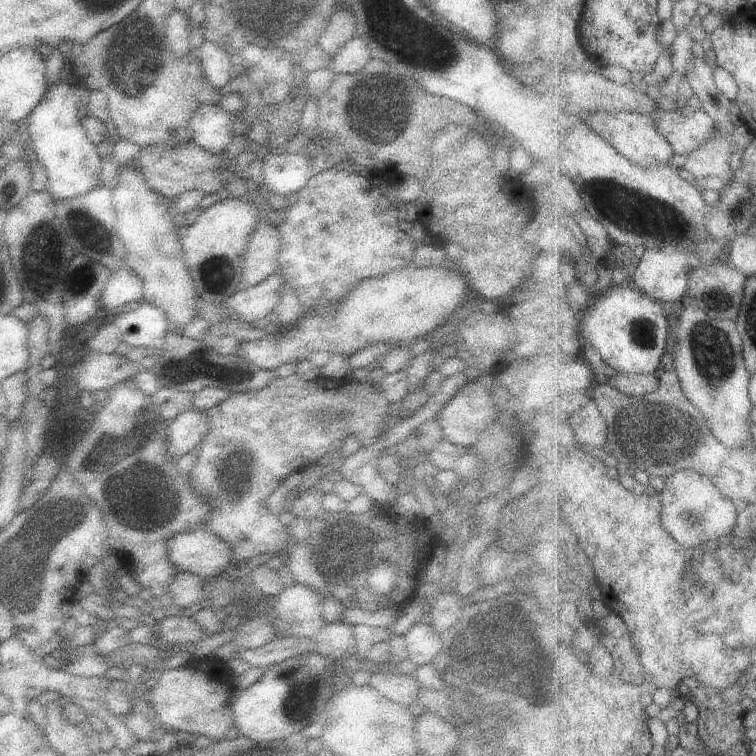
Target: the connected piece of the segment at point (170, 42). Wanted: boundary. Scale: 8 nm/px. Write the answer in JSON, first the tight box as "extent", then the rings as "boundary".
{"extent":[164,9,193,58],"boundary":[[[173,9],[164,28],[165,40],[173,56],[181,58],[181,56],[192,54],[190,39],[192,31],[193,25],[190,22],[190,15]]]}

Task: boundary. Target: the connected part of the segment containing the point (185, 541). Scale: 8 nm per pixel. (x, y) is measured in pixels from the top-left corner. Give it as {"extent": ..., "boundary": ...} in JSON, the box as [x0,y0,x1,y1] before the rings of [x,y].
{"extent":[167,526,231,583],"boundary":[[[199,526],[179,532],[167,540],[167,558],[178,571],[189,571],[204,583],[221,576],[231,564],[231,548],[211,532],[209,526]]]}

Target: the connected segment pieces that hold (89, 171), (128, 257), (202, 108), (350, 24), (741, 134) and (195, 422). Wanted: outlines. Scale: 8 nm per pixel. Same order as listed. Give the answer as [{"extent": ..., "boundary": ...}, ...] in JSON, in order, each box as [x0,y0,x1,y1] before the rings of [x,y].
[{"extent":[17,76,101,202],"boundary":[[[58,76],[45,90],[43,98],[17,134],[28,151],[39,159],[45,168],[50,195],[61,202],[77,196],[81,198],[91,188],[98,186],[97,176],[101,172],[101,159],[80,123],[83,102],[83,94],[71,86],[67,78]]]},{"extent":[113,162,198,327],"boundary":[[[129,162],[117,168],[117,184],[113,188],[115,232],[125,247],[123,265],[139,276],[142,282],[142,300],[163,311],[170,327],[189,324],[198,310],[198,294],[181,250],[182,232],[174,225],[175,219],[167,212],[168,199],[148,187],[139,166]]]},{"extent":[189,103,234,155],"boundary":[[[201,103],[189,120],[192,139],[203,150],[221,155],[229,151],[234,121],[233,116],[221,106]]]},{"extent":[318,8,356,57],"boundary":[[[335,8],[329,24],[319,36],[318,44],[330,57],[333,57],[333,54],[355,35],[356,24],[353,14],[345,8]]]},{"extent":[682,122,754,181],"boundary":[[[744,122],[734,128],[733,134],[723,134],[721,126],[717,124],[713,138],[690,152],[682,167],[693,178],[711,176],[729,181],[734,176],[731,170],[733,152],[746,149],[754,138]]]},{"extent":[165,408,209,464],"boundary":[[[185,408],[169,425],[167,440],[165,440],[167,456],[177,464],[179,458],[201,446],[207,430],[209,424],[205,413],[197,412],[195,408]]]}]

